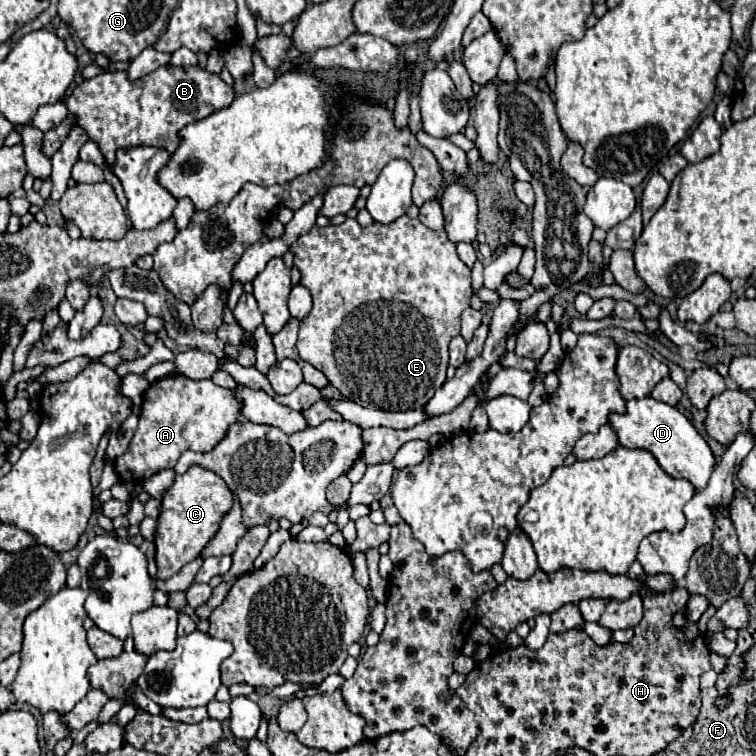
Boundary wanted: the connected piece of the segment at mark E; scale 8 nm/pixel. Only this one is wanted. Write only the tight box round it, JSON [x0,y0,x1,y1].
[290,214,472,412]

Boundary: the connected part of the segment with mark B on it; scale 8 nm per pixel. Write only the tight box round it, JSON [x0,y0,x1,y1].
[66,66,234,166]

